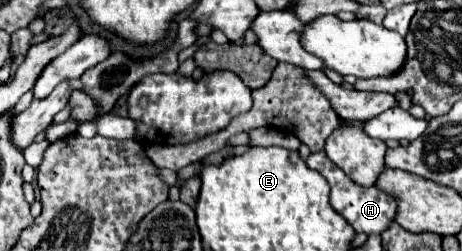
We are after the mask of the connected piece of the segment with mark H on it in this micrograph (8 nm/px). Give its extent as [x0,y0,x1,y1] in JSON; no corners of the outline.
[307,152,397,234]

